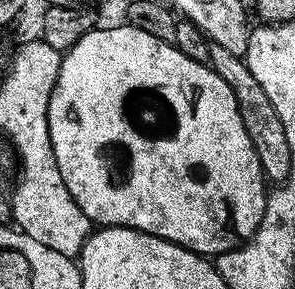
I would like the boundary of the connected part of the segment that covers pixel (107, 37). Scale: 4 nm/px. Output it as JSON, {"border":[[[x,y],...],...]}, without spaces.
{"border":[[[119,22],[115,28],[95,26],[80,38],[80,42],[66,49],[48,102],[48,130],[60,178],[64,178],[64,186],[68,186],[68,194],[72,194],[76,206],[80,206],[82,213],[95,225],[140,230],[178,244],[189,252],[197,252],[199,256],[217,258],[222,252],[231,252],[246,243],[264,218],[268,181],[262,172],[260,158],[256,158],[252,138],[248,138],[248,130],[244,130],[244,118],[240,118],[232,86],[228,86],[228,82],[224,82],[209,63],[186,57],[171,41],[152,38],[152,34],[144,34],[144,30],[136,30],[128,23]]]}

